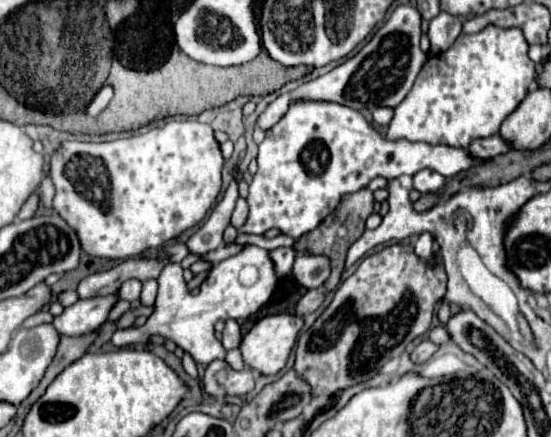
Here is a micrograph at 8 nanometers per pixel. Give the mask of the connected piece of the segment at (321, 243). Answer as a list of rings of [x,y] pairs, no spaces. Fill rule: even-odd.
[[[362,188],[362,190],[358,190],[358,192],[352,192],[352,194],[346,194],[346,196],[340,200],[338,208],[336,208],[328,218],[324,218],[324,222],[320,222],[320,226],[318,226],[316,230],[304,234],[304,236],[298,240],[298,244],[294,246],[298,252],[326,254],[326,256],[330,258],[330,264],[332,264],[332,274],[330,274],[330,278],[328,278],[322,286],[318,286],[318,288],[314,288],[314,290],[308,290],[308,292],[300,298],[300,302],[298,302],[298,306],[296,306],[296,314],[298,314],[298,316],[312,314],[314,310],[318,310],[320,304],[324,302],[326,294],[338,286],[340,276],[342,276],[342,272],[344,272],[346,252],[348,252],[348,248],[364,234],[364,230],[366,230],[366,218],[368,218],[372,212],[374,212],[374,196],[372,196],[372,192],[370,192],[368,188]]]

